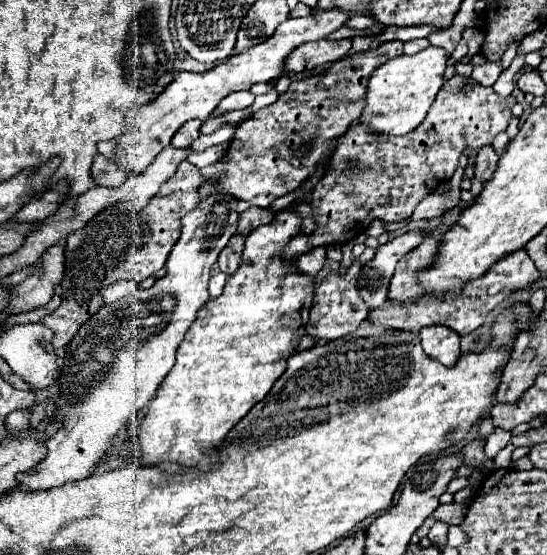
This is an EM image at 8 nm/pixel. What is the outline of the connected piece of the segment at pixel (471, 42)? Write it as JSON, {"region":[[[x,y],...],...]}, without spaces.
{"region":[[[466,28],[462,33],[468,44],[469,52],[461,59],[462,63],[470,63],[473,53],[479,52],[481,44],[484,42],[484,32],[477,28]]]}

